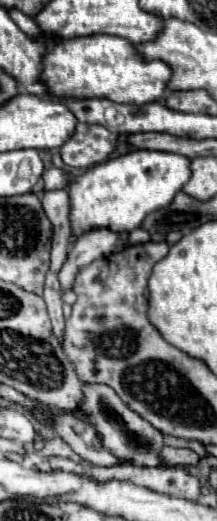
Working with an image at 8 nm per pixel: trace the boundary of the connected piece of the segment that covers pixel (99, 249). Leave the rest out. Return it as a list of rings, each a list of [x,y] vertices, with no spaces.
[[[89,229],[89,231],[85,231],[77,239],[75,247],[69,251],[69,259],[59,271],[61,291],[73,287],[73,279],[81,267],[89,265],[95,259],[111,255],[119,241],[121,241],[121,233],[115,233],[111,229]]]

